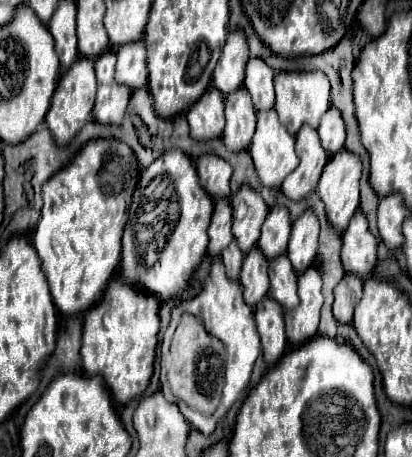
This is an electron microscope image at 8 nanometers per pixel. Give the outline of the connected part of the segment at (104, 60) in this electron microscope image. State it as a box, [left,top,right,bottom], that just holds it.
[94,51,132,125]

